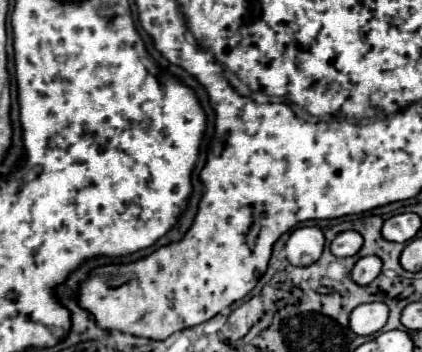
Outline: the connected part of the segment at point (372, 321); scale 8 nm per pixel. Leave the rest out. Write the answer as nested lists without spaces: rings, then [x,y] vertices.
[[[385,303],[359,305],[351,313],[351,329],[357,335],[373,335],[383,329],[383,325],[387,323],[387,315],[389,315],[389,309]]]

